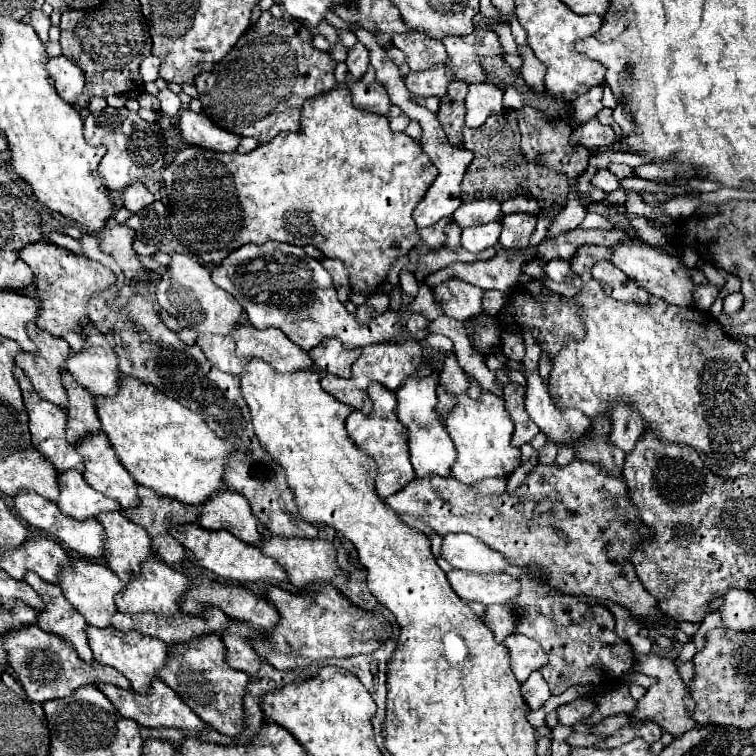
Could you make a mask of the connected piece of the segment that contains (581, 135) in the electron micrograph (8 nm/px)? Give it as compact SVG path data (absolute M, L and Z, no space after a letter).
M597 118L587 120L585 124L579 124L573 128L571 134L571 142L575 144L583 144L585 148L601 148L601 146L609 146L617 140L615 132L611 126L603 126Z

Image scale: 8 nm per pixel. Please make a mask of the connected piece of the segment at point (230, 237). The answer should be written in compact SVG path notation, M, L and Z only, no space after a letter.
M341 84L303 104L297 132L283 132L249 154L217 154L189 146L189 156L177 156L167 168L183 174L181 188L175 184L165 186L171 230L183 248L203 264L219 264L233 250L249 242L265 244L277 240L295 246L311 244L327 258L339 258L347 266L355 292L367 292L379 286L387 276L389 262L417 246L419 234L411 212L423 198L423 192L427 192L427 184L435 178L435 166L421 144L405 132L393 132L387 116L353 106L347 86L343 88Z

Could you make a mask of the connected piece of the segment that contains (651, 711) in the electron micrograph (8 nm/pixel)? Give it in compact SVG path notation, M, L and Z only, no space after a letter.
M657 652L637 654L633 668L637 672L647 674L647 676L657 680L653 686L647 688L645 696L637 700L637 710L635 710L633 718L649 718L649 720L657 722L661 726L661 730L669 732L671 736L679 736L679 734L683 734L683 732L687 732L691 728L699 728L699 724L695 724L691 720L691 712L695 708L695 702L691 700L691 696L687 692L687 686L685 686L683 678L677 672L677 666L675 666L675 662L669 656L657 654Z

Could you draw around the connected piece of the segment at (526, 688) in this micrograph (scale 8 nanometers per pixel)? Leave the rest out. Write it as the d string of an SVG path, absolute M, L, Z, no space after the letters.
M535 670L525 684L521 684L523 688L523 698L527 700L527 704L533 708L533 710L539 710L549 698L551 698L551 692L549 692L549 686L545 682L545 678L541 676L539 670Z

